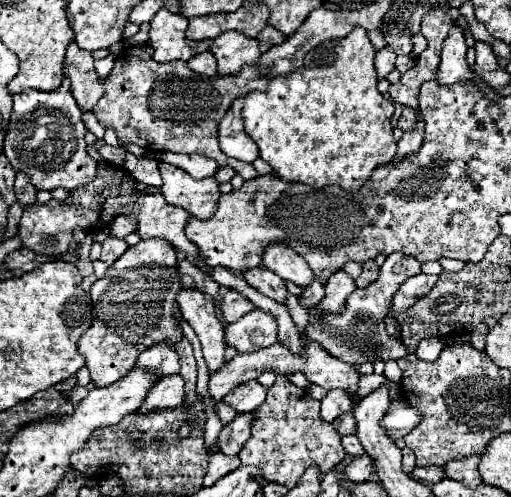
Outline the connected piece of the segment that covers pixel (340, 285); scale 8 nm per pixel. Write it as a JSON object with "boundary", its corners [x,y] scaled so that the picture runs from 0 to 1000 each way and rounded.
{"boundary":[[[656,547],[640,571],[636,571],[636,600],[616,616],[628,628],[648,628],[648,632],[667,632],[675,624],[675,608],[683,592],[695,584],[695,567],[671,547]]]}

